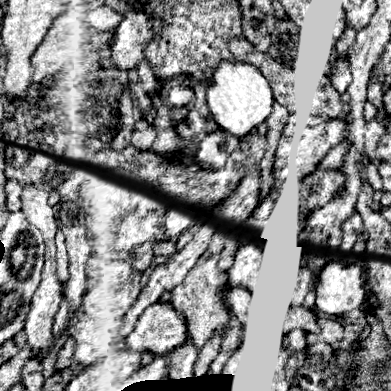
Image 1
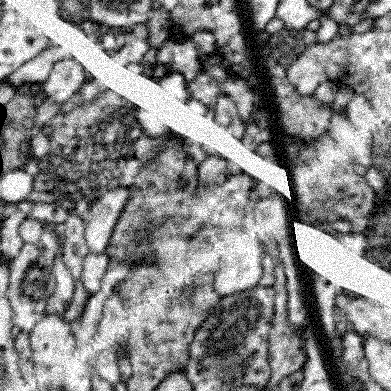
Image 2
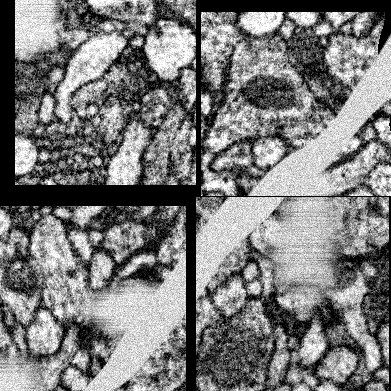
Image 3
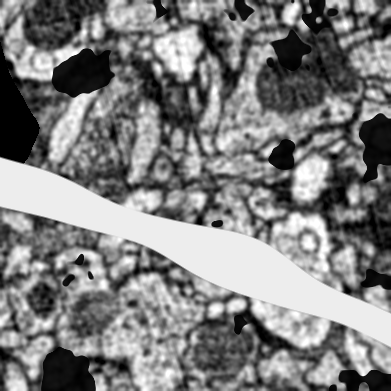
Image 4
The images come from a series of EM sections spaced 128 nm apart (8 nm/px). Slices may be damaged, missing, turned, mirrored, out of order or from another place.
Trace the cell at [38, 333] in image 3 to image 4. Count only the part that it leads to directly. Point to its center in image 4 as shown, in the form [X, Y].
[42, 347]

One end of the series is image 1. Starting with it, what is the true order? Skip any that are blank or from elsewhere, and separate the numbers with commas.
1, 2, 3, 4

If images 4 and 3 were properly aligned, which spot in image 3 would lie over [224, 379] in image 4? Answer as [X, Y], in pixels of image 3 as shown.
[237, 384]

